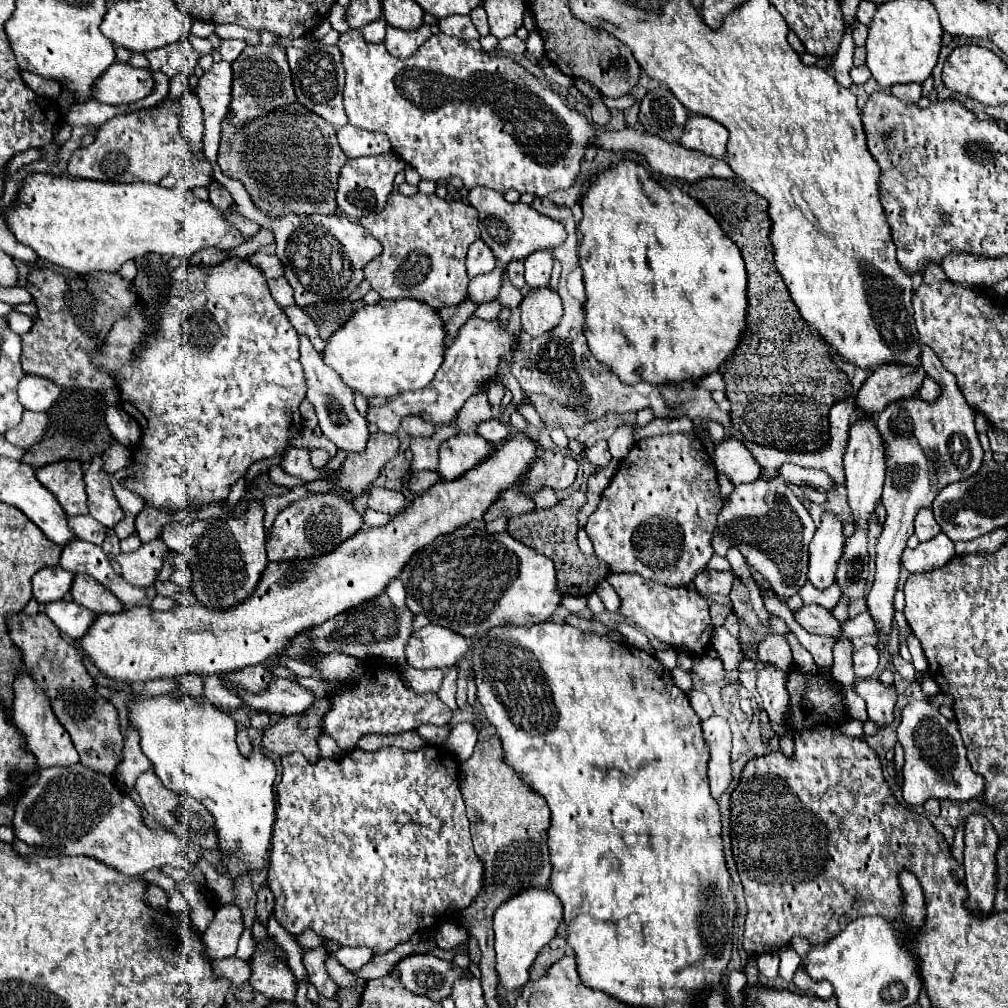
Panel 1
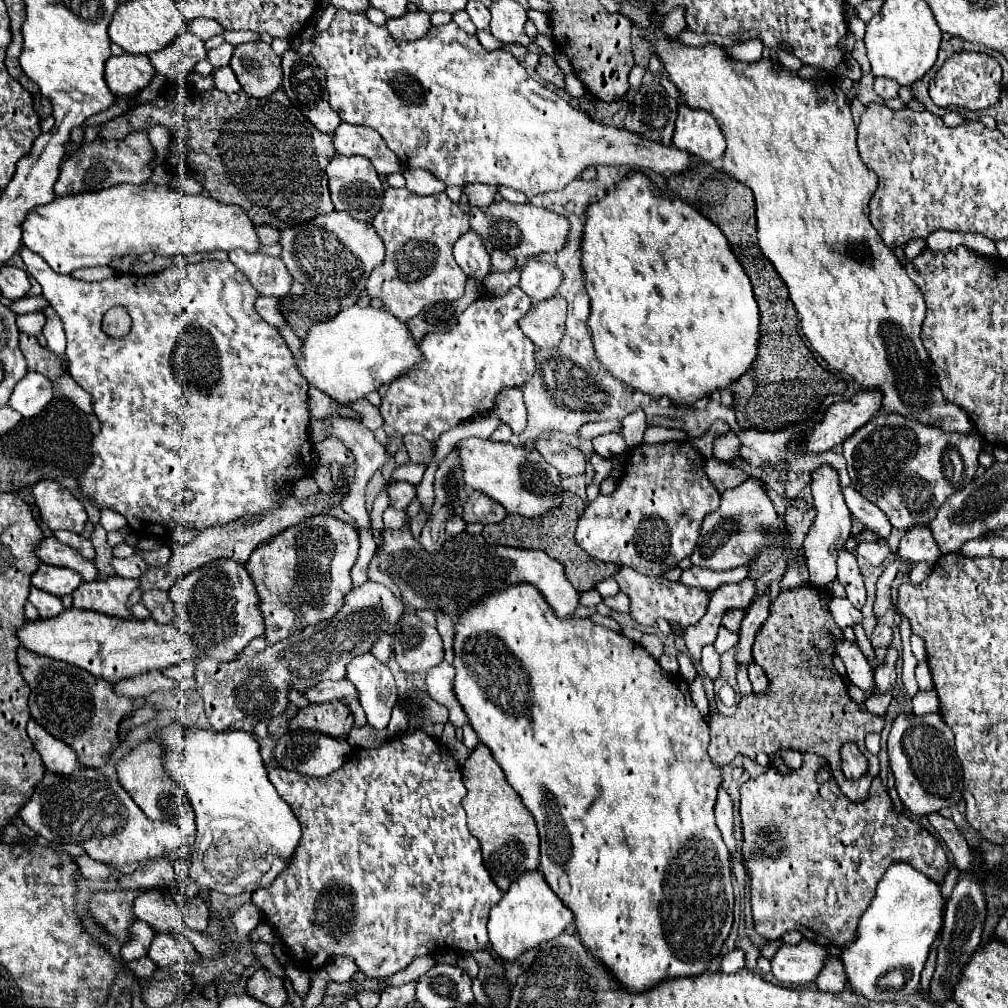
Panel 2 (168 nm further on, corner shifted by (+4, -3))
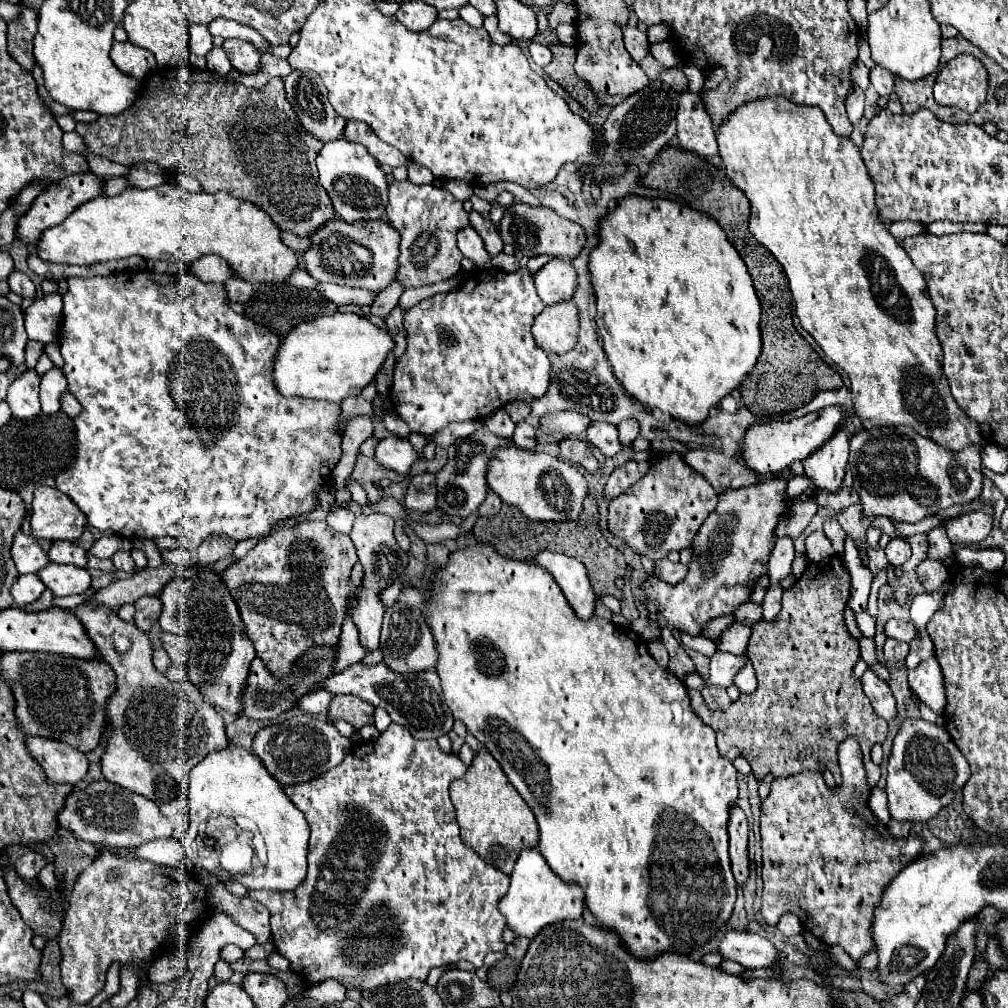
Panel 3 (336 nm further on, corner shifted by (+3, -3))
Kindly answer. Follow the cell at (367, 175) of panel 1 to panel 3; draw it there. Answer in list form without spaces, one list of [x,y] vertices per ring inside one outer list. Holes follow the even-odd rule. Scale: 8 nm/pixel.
[[[344,137],[328,141],[316,157],[318,179],[332,199],[334,211],[340,219],[352,223],[358,219],[382,219],[386,215],[388,205],[388,183],[386,175],[380,169],[376,157],[364,149],[364,145],[356,141],[348,141]]]

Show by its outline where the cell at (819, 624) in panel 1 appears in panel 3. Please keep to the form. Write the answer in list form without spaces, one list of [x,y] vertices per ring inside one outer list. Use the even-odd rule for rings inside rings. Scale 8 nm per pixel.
[[[866,671],[862,675],[862,685],[864,685],[864,693],[872,701],[872,707],[878,713],[878,717],[892,721],[896,717],[896,699],[894,699],[890,687],[880,677],[876,677],[872,671]]]

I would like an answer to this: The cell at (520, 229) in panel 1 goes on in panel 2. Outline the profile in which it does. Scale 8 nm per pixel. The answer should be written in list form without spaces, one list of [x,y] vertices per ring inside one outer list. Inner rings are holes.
[[[509,201],[491,203],[489,207],[471,207],[469,209],[469,225],[471,229],[485,241],[487,249],[503,249],[503,253],[511,253],[511,257],[523,261],[527,257],[535,257],[541,253],[559,251],[565,245],[569,233],[569,221],[557,213],[535,207],[531,203],[515,205]]]

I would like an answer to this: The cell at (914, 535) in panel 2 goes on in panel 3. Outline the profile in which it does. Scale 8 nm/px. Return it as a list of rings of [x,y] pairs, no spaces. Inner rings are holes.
[[[892,539],[884,551],[886,551],[888,563],[894,567],[904,565],[910,557],[910,545],[904,539]]]

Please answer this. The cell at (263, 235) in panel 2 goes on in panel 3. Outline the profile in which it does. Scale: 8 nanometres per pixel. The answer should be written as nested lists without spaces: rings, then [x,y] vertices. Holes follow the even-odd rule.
[[[288,231],[282,233],[282,241],[284,241],[290,249],[294,249],[294,251],[298,251],[298,253],[304,253],[304,249],[308,249],[308,245],[310,245],[310,239],[308,239],[308,237],[298,237],[298,235],[288,233]]]

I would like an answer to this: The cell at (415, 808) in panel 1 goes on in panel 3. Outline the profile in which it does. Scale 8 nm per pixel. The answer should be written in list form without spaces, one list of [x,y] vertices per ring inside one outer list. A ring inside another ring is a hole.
[[[390,723],[390,727],[380,733],[378,739],[368,741],[368,743],[360,743],[356,745],[348,757],[344,757],[344,761],[326,771],[324,775],[308,781],[308,783],[298,783],[298,785],[288,785],[284,787],[286,795],[290,797],[290,801],[304,813],[308,825],[310,825],[310,851],[308,851],[308,875],[306,879],[294,889],[294,891],[286,891],[286,893],[272,893],[272,891],[250,891],[250,897],[258,903],[262,903],[268,911],[270,911],[270,925],[272,925],[272,941],[278,953],[282,953],[288,961],[290,961],[290,971],[300,975],[306,983],[310,985],[318,985],[326,979],[336,979],[338,983],[342,983],[346,989],[374,989],[378,985],[388,985],[394,981],[406,981],[410,977],[426,981],[428,973],[432,967],[442,967],[448,963],[458,963],[462,959],[472,961],[476,967],[482,967],[484,955],[488,951],[504,951],[506,943],[502,941],[502,931],[504,931],[504,915],[498,911],[498,901],[500,897],[508,891],[508,883],[510,877],[498,869],[494,869],[492,865],[484,863],[470,847],[466,847],[460,839],[460,829],[456,823],[456,811],[454,805],[450,801],[448,795],[448,787],[454,779],[462,777],[466,773],[466,765],[456,757],[456,755],[446,755],[440,751],[438,741],[436,739],[414,739],[408,729],[404,729],[402,725]],[[356,811],[364,813],[364,821],[358,823],[358,827],[354,827],[354,831],[346,833],[348,825],[354,825],[356,821]],[[364,841],[374,841],[374,849],[364,849]],[[378,909],[382,917],[388,917],[392,921],[392,925],[378,925]]]

